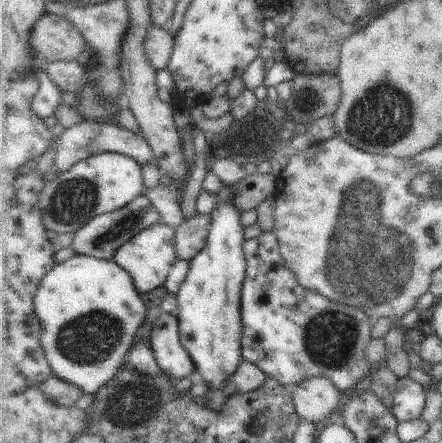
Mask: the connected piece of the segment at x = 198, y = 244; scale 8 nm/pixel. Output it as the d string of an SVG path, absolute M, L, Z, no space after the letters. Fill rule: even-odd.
M195 215L180 225L177 233L178 256L181 260L193 260L207 248L213 216Z

